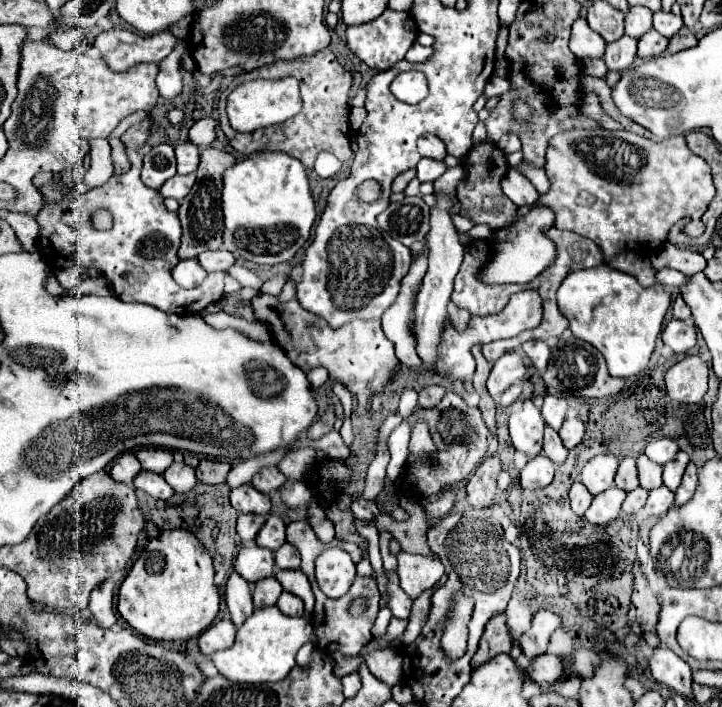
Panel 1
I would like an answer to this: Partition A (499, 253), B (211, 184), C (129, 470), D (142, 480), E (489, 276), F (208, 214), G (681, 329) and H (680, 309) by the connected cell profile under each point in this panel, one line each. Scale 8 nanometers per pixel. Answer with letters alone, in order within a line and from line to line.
A E
B F
C
D
G
H

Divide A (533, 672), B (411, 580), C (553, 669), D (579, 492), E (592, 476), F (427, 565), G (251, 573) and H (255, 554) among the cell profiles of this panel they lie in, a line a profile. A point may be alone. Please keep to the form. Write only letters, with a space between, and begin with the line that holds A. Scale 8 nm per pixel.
A C
B F
D
E
G H

